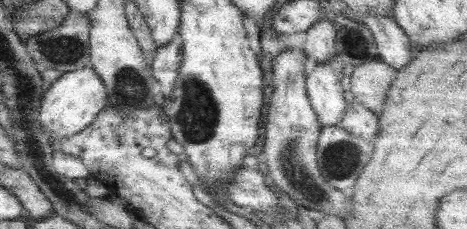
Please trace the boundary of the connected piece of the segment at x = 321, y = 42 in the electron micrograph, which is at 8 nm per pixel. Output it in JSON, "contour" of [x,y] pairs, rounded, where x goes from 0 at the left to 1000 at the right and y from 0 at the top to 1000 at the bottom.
{"contour":[[[694,83],[672,100],[655,135],[655,188],[647,197],[647,240],[660,275],[660,293],[677,293],[690,275],[707,275],[707,258],[719,240],[715,223],[715,118]]]}

